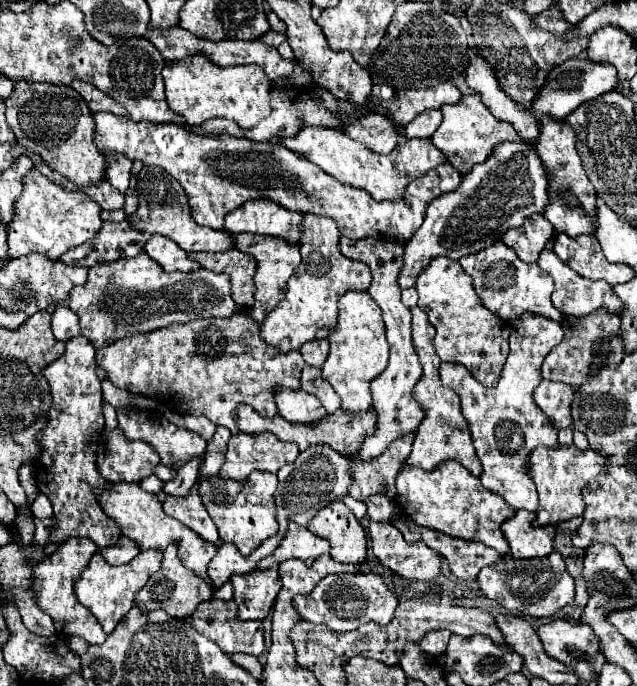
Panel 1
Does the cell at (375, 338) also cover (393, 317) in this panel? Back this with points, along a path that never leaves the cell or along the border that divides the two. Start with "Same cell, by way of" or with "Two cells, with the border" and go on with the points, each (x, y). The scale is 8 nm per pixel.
Two cells, with the border (367, 291), (381, 309), (381, 316), (386, 328), (386, 339), (388, 345), (390, 345), (390, 358), (387, 368), (370, 385), (372, 407)

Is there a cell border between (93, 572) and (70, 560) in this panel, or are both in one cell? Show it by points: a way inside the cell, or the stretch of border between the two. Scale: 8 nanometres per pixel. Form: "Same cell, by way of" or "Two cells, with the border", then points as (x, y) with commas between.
Two cells, with the border (99, 551), (94, 556), (91, 556), (89, 563), (83, 568), (80, 578), (77, 578), (75, 594), (77, 595), (77, 600), (93, 612), (102, 626)

